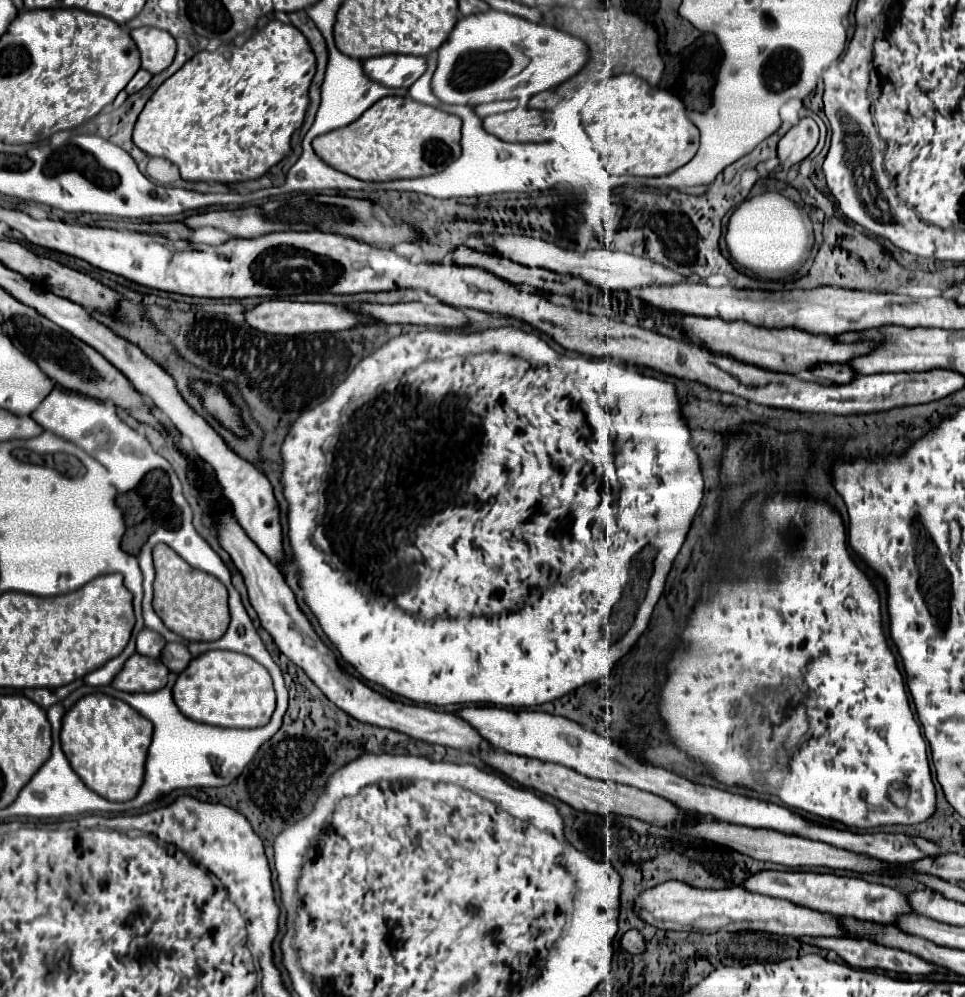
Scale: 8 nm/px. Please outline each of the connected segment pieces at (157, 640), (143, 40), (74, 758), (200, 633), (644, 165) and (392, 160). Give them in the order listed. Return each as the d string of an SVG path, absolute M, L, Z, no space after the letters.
M141 629L137 635L137 653L143 653L147 657L159 657L161 649L165 647L165 639L155 633L153 629Z
M137 27L131 29L131 37L141 53L141 69L155 75L171 65L175 57L175 39L171 33L157 27Z
M91 693L81 697L63 717L61 749L79 779L97 795L111 801L129 801L143 783L143 767L153 725L125 701Z
M159 543L153 549L155 563L155 583L153 583L153 609L165 621L165 625L189 639L189 641L215 641L219 639L229 625L227 609L227 589L217 581L217 577L207 575L199 569L187 565L169 545Z
M615 75L599 81L581 109L581 123L611 175L669 175L691 161L699 149L699 131L687 119L683 101L669 91L651 87L637 75Z
M383 97L347 127L313 139L315 153L337 171L355 179L393 181L413 179L443 171L461 153L461 119L427 107L411 97Z

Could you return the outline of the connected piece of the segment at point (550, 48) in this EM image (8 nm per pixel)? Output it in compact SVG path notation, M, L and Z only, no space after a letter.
M485 11L461 17L449 33L449 39L439 47L433 93L443 103L469 107L499 99L529 99L535 93L567 81L585 61L587 45L581 39L517 15Z

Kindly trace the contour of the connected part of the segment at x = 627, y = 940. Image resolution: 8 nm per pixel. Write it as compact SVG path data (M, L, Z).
M631 929L631 931L627 931L621 937L621 947L625 951L629 951L629 953L643 953L645 951L645 941L643 941L643 937L641 937L639 931Z

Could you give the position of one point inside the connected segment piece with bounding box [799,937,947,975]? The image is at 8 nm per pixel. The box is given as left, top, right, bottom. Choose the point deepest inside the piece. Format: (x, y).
(856, 952)

